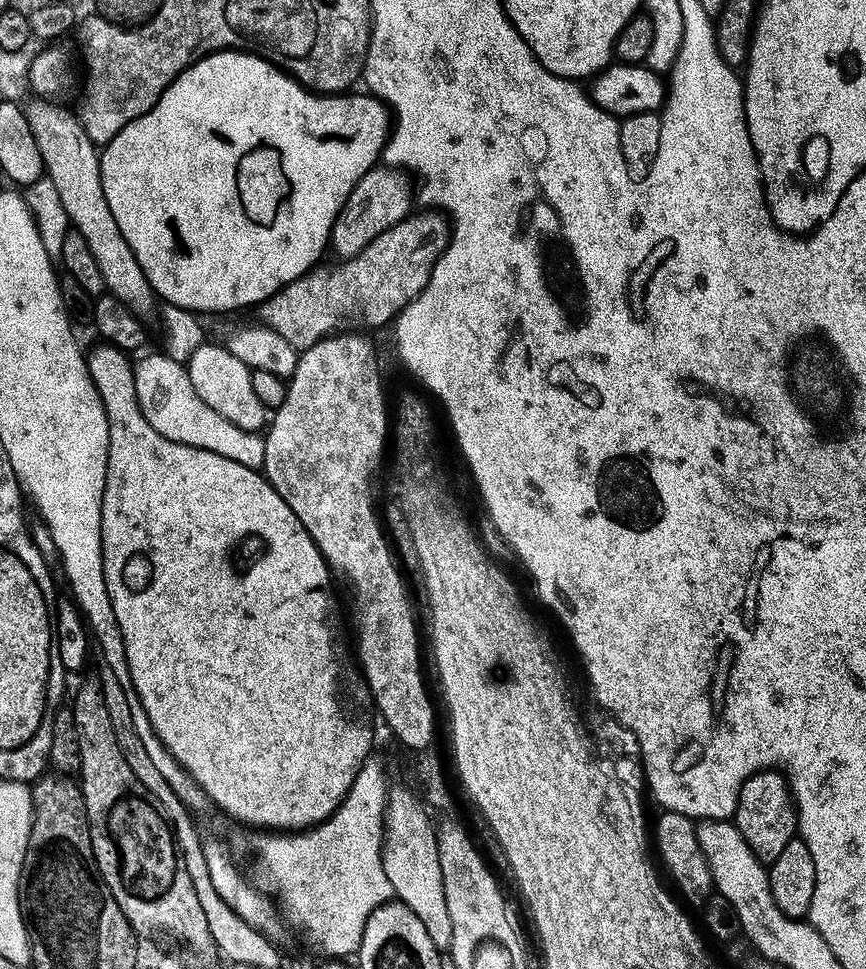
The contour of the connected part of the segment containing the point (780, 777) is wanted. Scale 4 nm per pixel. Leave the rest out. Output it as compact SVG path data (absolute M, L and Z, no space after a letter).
M765 770L746 778L738 794L734 823L742 838L746 838L746 846L750 846L756 857L766 866L773 864L798 832L796 802L788 786L788 777L779 770Z

